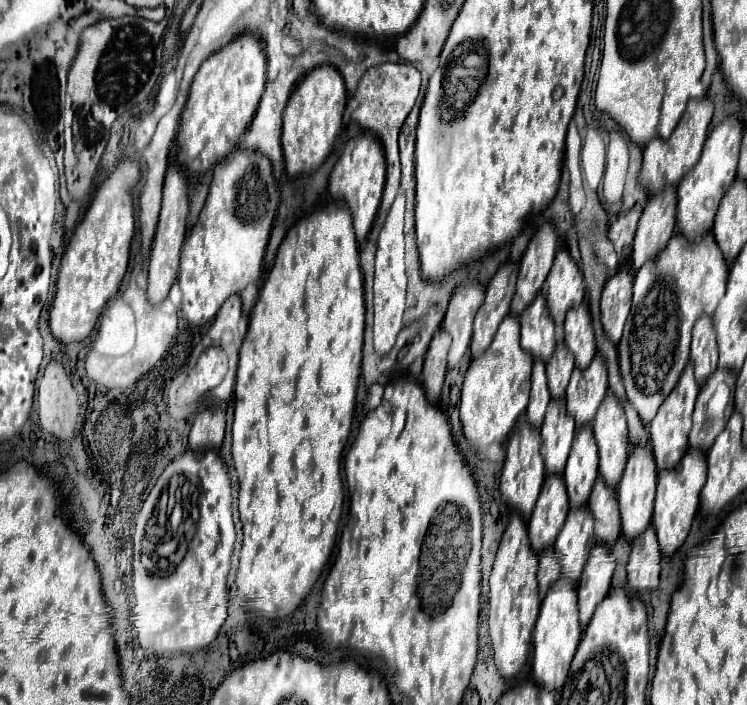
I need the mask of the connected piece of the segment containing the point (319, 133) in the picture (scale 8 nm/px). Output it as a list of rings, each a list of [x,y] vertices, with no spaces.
[[[331,64],[315,66],[293,88],[291,98],[283,112],[283,136],[281,136],[287,174],[291,176],[309,174],[329,156],[335,138],[339,134],[345,102],[347,102],[347,92],[343,78]]]

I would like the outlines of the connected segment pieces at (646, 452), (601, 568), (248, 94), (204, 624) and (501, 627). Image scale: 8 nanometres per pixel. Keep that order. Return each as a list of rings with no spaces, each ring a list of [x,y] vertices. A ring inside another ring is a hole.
[[[639,444],[629,452],[625,472],[621,476],[621,482],[617,484],[617,500],[619,500],[619,510],[621,510],[621,528],[623,528],[623,536],[627,540],[633,540],[635,536],[639,536],[651,524],[655,484],[657,484],[655,458],[651,456],[651,448],[647,444]]]
[[[595,544],[591,548],[591,556],[587,558],[587,568],[583,568],[583,576],[577,584],[579,594],[579,618],[585,628],[597,608],[597,604],[605,598],[611,588],[611,576],[615,570],[615,558],[609,548],[603,544]]]
[[[245,32],[211,54],[195,74],[191,84],[187,106],[181,114],[177,150],[179,164],[191,178],[197,178],[205,170],[213,168],[223,156],[227,156],[237,144],[261,100],[265,88],[265,52],[261,42]]]
[[[191,450],[187,454],[193,454],[197,470],[187,472],[181,478],[181,462],[187,462],[187,458],[175,458],[153,486],[133,528],[135,628],[139,644],[161,654],[193,652],[209,646],[217,638],[217,632],[227,618],[227,574],[235,544],[235,528],[231,518],[231,480],[223,460],[215,450]],[[175,496],[185,496],[185,520],[189,520],[189,530],[185,526],[185,558],[181,564],[169,562],[175,564],[171,568],[167,562],[161,564],[157,544],[169,542],[173,538],[169,516],[175,506]]]
[[[511,512],[489,578],[489,618],[487,618],[489,636],[495,652],[495,664],[503,678],[511,678],[523,668],[531,648],[531,632],[539,616],[539,606],[541,598],[537,590],[537,552],[531,548],[525,520],[517,512]]]

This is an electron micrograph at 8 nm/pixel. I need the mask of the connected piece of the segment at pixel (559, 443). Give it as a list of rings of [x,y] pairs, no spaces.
[[[551,400],[541,426],[541,454],[545,458],[545,468],[549,474],[563,474],[571,442],[575,434],[575,420],[567,416],[563,400]]]

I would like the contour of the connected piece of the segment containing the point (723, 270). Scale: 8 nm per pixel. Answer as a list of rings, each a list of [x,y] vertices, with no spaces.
[[[675,234],[667,242],[667,248],[663,248],[663,252],[655,256],[655,260],[647,260],[647,264],[639,268],[635,282],[633,282],[631,316],[627,318],[627,328],[623,330],[617,350],[619,350],[619,366],[621,366],[623,384],[627,390],[627,400],[633,404],[643,424],[649,424],[655,418],[659,406],[677,384],[679,374],[689,362],[691,328],[699,316],[703,314],[713,316],[719,300],[725,294],[727,276],[729,276],[727,262],[723,260],[723,254],[719,252],[713,236],[707,236],[707,240],[701,240],[699,244],[687,244],[683,236]]]

